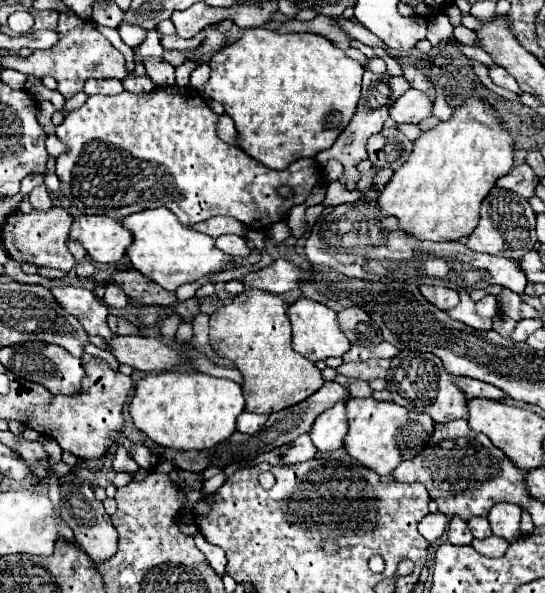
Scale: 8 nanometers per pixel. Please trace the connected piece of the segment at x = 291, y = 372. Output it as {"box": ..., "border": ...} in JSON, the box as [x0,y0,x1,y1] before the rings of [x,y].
{"box":[210,287,324,413],"border":[[[248,287],[236,295],[232,303],[218,307],[210,315],[210,345],[240,369],[244,377],[246,411],[274,413],[286,409],[316,393],[324,383],[320,369],[292,349],[288,307],[290,303],[284,297]]]}

